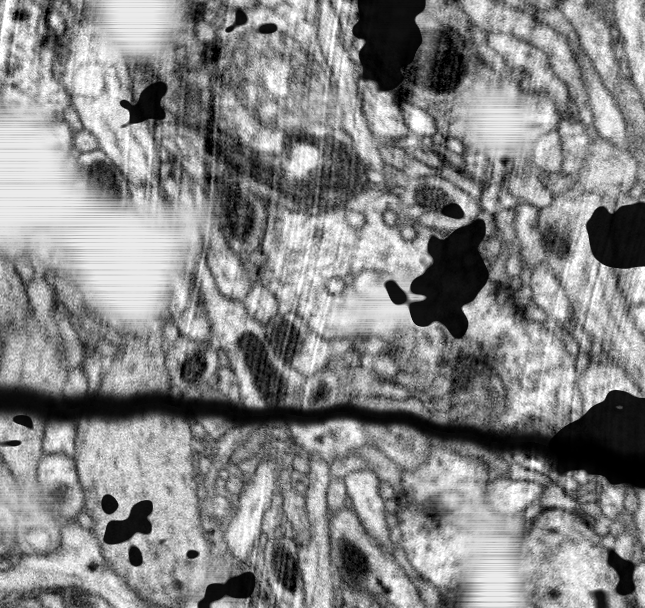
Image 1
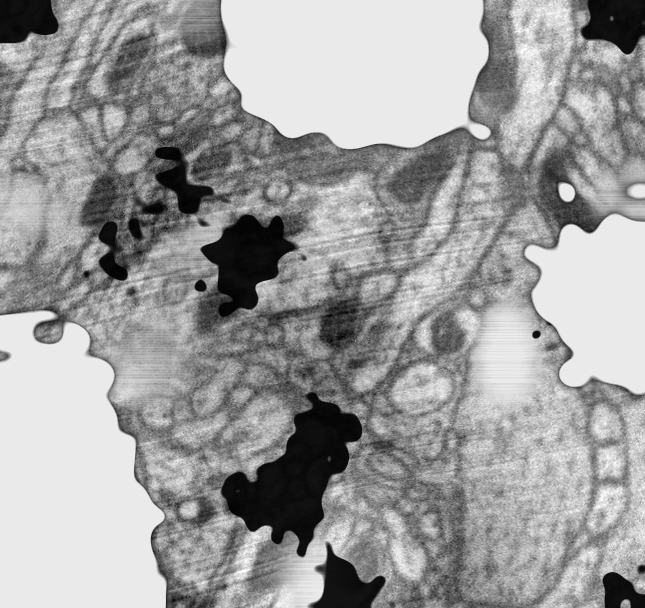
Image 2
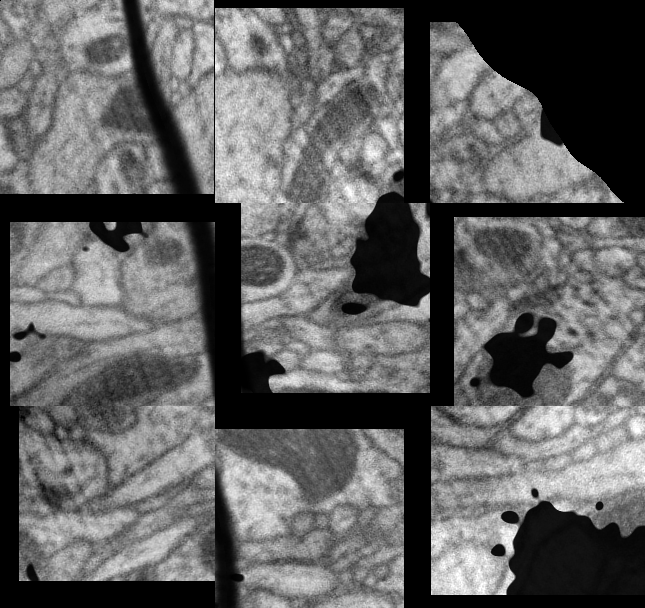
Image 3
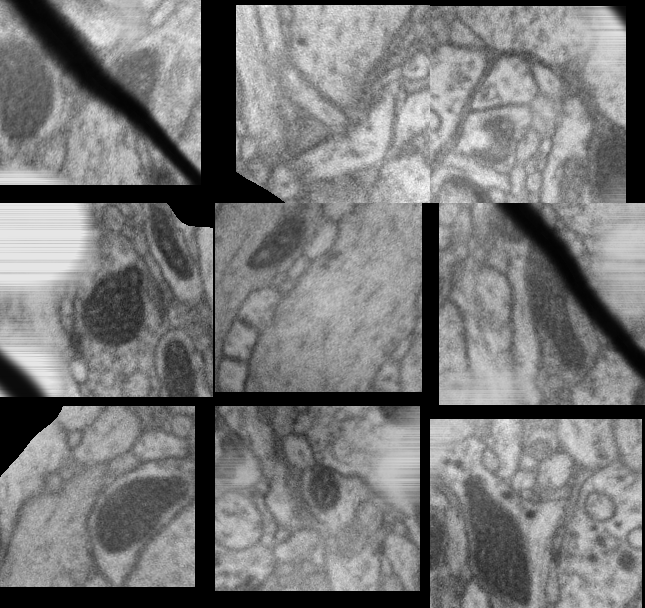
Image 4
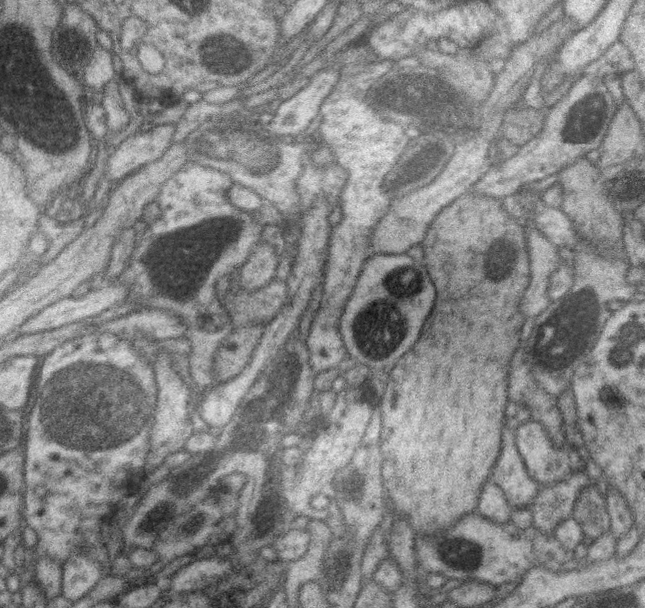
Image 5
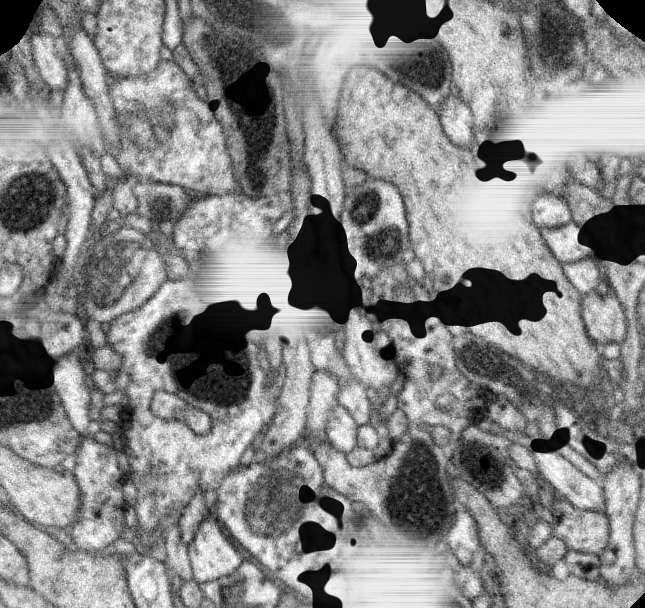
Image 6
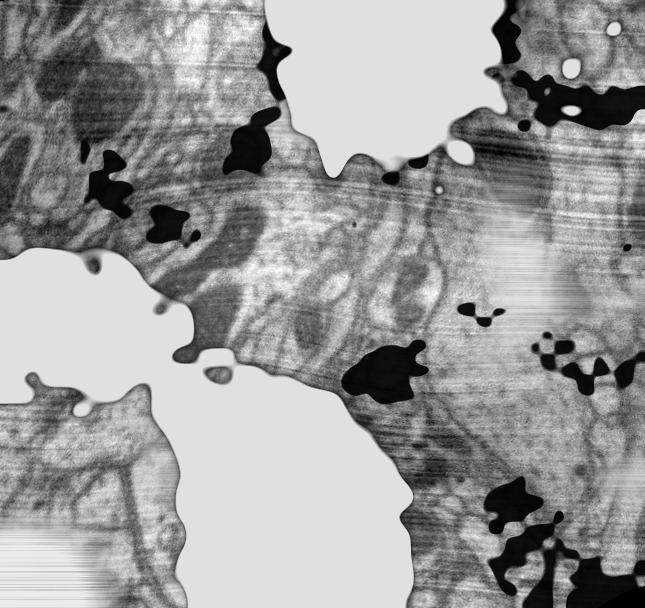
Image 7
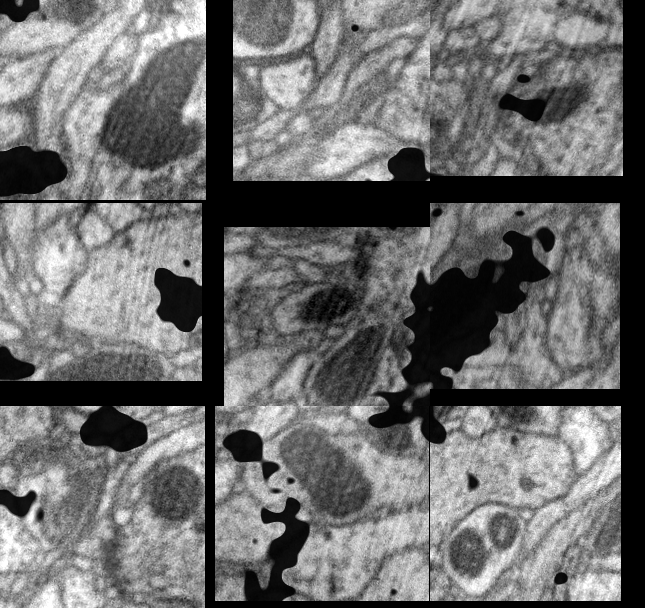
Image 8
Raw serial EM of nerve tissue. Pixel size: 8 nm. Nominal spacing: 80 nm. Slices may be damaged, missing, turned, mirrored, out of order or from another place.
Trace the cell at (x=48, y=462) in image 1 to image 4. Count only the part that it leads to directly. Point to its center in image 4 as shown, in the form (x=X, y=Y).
(x=232, y=376)

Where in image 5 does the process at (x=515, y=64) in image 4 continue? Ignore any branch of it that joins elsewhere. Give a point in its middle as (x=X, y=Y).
(x=10, y=383)

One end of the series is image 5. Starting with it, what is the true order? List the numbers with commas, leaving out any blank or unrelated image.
5, 3, 8, 6, 7, 4, 2, 1

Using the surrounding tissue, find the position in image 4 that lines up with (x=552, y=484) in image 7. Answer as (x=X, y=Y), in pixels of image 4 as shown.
(x=341, y=53)

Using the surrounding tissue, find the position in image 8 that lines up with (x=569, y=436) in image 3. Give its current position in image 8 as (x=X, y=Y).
(x=287, y=113)

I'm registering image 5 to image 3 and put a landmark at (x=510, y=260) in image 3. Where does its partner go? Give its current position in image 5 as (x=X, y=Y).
(x=168, y=519)

